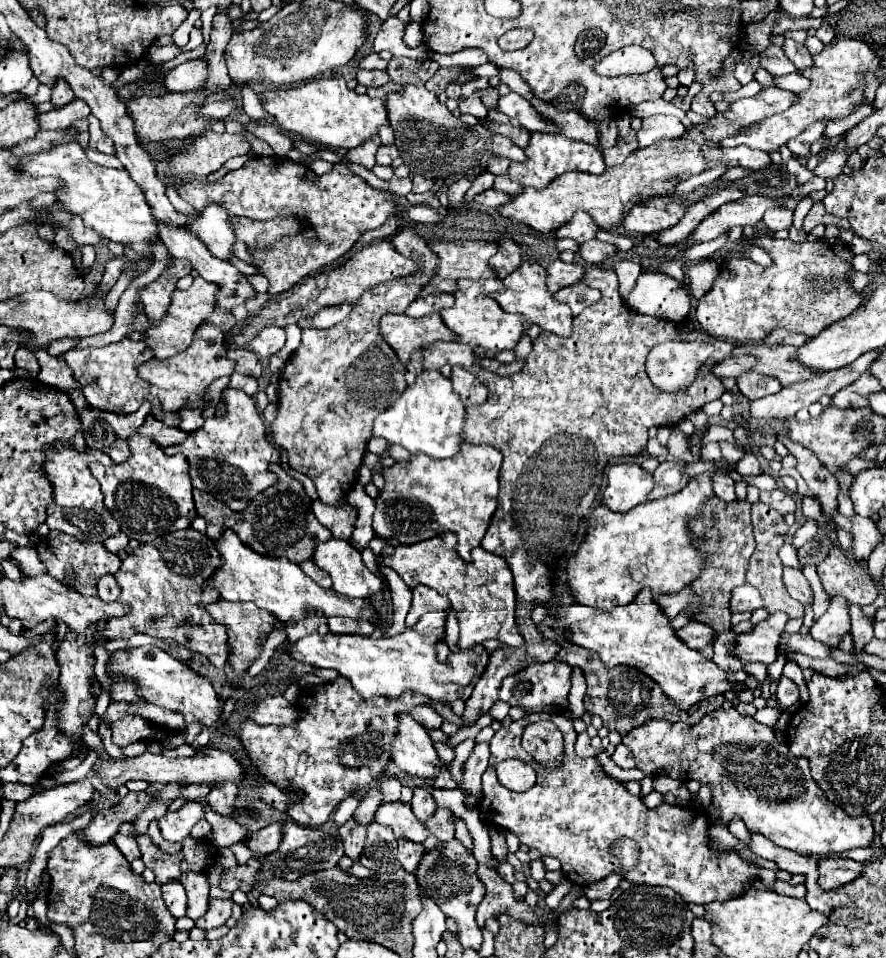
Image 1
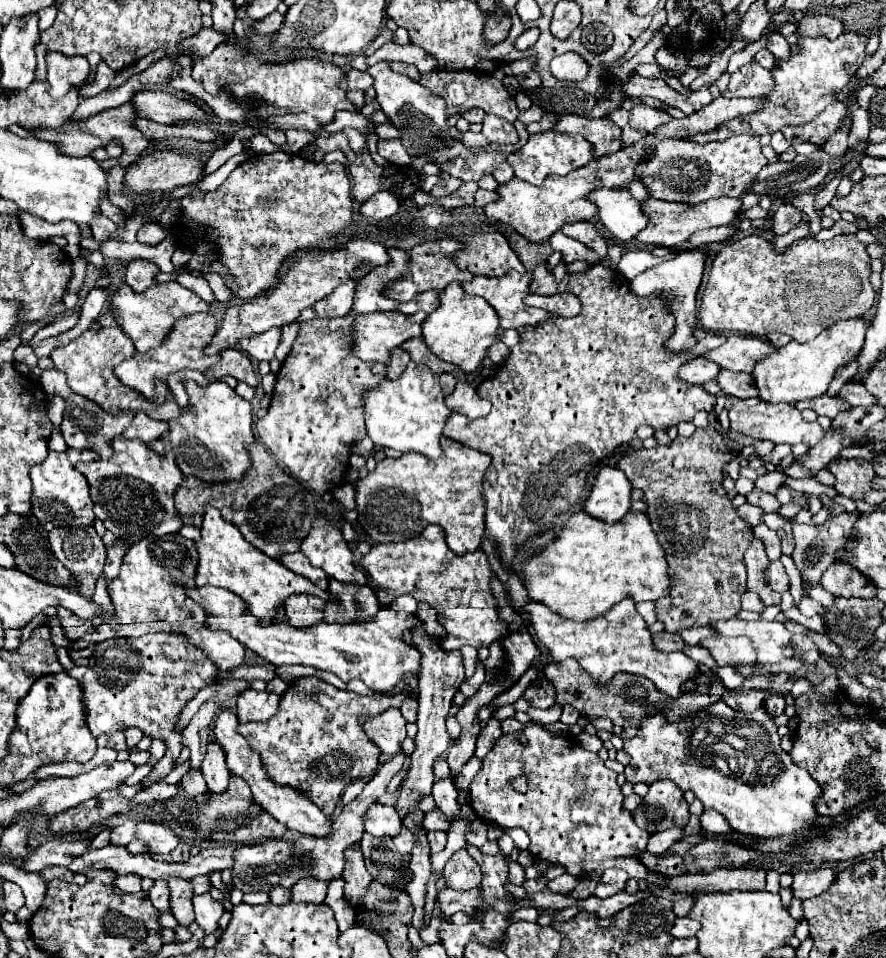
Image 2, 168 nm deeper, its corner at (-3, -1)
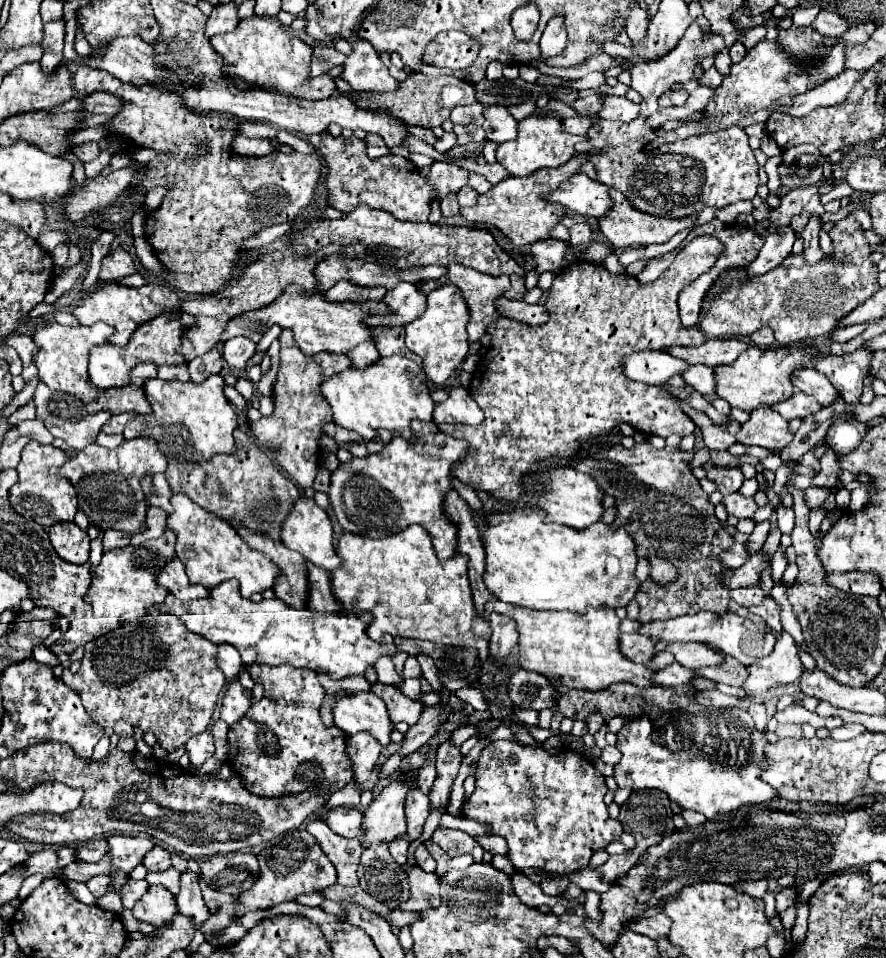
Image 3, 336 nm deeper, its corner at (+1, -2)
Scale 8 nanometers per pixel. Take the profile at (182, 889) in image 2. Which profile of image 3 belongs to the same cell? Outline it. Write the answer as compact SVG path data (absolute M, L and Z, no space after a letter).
M150 886L148 892L134 904L132 916L140 922L148 922L152 926L170 924L172 916L176 914L174 896L162 886Z

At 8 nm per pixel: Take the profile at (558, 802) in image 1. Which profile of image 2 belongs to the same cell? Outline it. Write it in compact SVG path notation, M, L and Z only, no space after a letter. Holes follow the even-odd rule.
M532 721L524 727L524 731L502 735L500 741L494 743L494 749L482 759L482 767L470 783L470 805L480 819L502 829L524 829L530 837L528 851L534 859L558 863L574 877L590 875L606 859L638 857L640 853L648 851L648 839L654 833L640 829L632 813L622 807L622 801L624 795L616 783L616 773L604 765L598 753L582 749L574 737L552 735L544 725ZM518 775L528 777L530 787L526 793L514 791L508 783Z

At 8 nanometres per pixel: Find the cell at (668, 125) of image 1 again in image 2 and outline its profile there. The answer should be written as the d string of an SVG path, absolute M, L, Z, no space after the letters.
M636 105L630 111L630 127L642 129L646 133L654 133L660 125L666 125L672 117L666 111L658 111L646 105Z

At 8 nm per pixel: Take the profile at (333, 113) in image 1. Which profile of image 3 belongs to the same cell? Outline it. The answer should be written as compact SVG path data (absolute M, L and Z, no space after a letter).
M254 14L240 20L236 30L212 36L210 44L224 58L224 72L240 76L250 84L278 86L290 94L298 84L306 84L310 80L312 48L300 36L290 34L282 24L278 24L278 20Z

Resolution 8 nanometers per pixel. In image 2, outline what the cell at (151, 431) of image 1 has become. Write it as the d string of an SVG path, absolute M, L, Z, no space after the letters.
M138 411L134 421L132 421L132 425L122 433L122 437L140 439L144 443L152 443L152 441L160 439L164 433L168 433L168 423L166 421L150 419L146 413Z

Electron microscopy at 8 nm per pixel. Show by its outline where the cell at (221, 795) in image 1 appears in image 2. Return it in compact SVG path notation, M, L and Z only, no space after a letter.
M216 741L208 743L208 753L202 761L202 773L212 793L224 793L224 789L228 789L230 771L224 761L224 751Z

